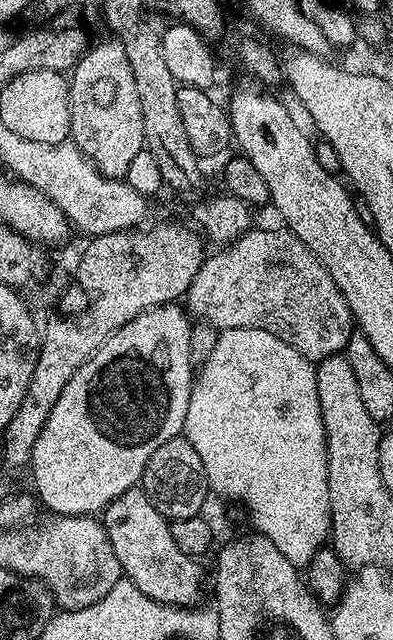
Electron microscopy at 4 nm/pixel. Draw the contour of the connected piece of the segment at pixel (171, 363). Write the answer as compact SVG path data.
M179 304L159 305L116 329L74 371L32 452L34 493L45 510L99 514L122 491L141 484L150 455L162 443L183 434L194 380L191 334L192 321Z

